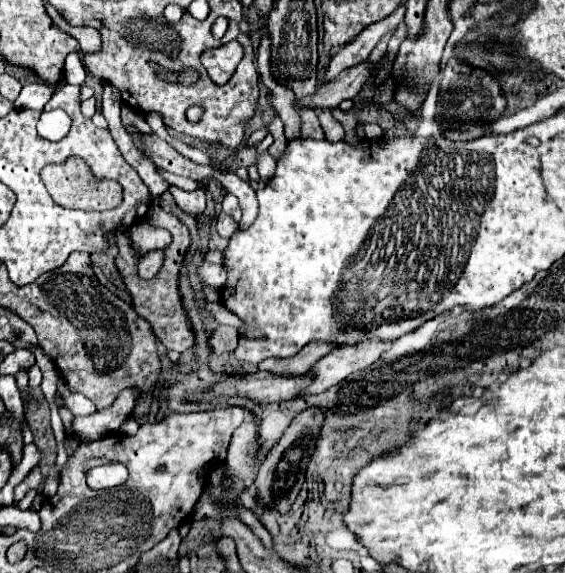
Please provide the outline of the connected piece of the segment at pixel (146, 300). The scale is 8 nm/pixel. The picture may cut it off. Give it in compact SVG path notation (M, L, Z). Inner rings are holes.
M150 206L148 210L148 216L150 216L150 224L154 226L162 226L166 230L172 232L172 244L164 250L166 252L166 260L164 260L164 268L160 270L160 274L156 278L152 278L150 282L144 282L142 278L138 278L136 274L136 262L138 262L138 256L130 250L130 240L128 240L128 232L122 232L122 230L116 230L114 238L116 238L116 244L118 244L118 256L116 256L116 268L132 296L132 306L134 310L146 318L152 328L154 328L154 334L156 338L166 346L166 350L176 350L176 352L186 352L186 348L192 348L196 344L196 332L190 324L190 318L186 316L186 310L184 310L184 304L182 304L182 294L180 294L180 284L178 284L178 274L180 274L180 268L182 268L182 260L190 248L190 232L188 228L174 216L174 214L168 214L164 212L160 206Z

